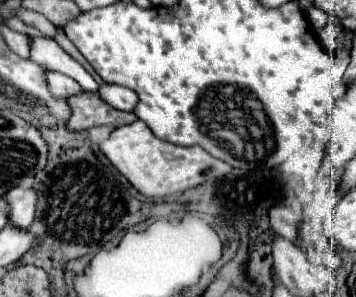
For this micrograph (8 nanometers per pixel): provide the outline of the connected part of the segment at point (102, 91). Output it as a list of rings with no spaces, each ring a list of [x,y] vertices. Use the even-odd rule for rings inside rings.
[[[103,84],[99,88],[99,96],[109,106],[113,106],[117,110],[125,110],[125,112],[131,112],[133,106],[137,104],[137,94],[129,88],[117,86],[117,84]]]

